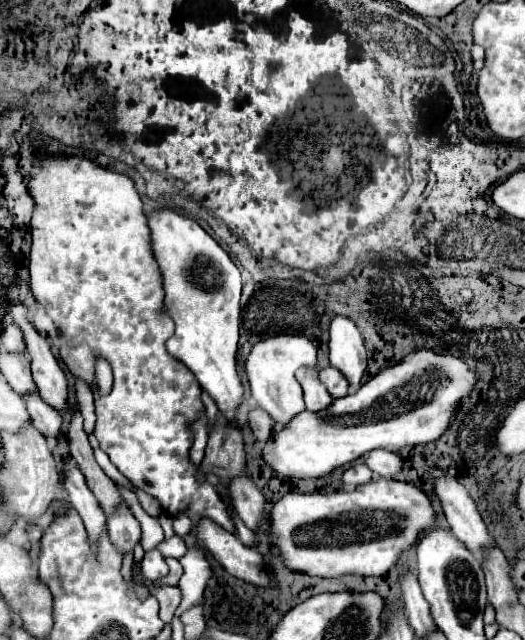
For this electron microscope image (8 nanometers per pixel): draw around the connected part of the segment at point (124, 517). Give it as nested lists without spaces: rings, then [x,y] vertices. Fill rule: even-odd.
[[[123,504],[113,516],[107,518],[107,532],[113,546],[121,552],[121,556],[131,554],[135,544],[141,540],[139,522],[135,520],[127,504]]]

